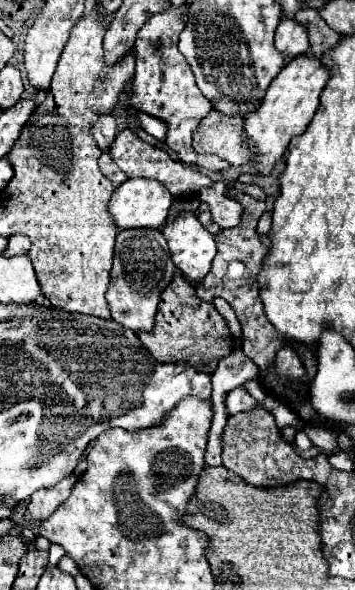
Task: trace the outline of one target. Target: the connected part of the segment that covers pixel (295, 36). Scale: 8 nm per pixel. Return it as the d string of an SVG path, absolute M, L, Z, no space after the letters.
M282 18L282 22L276 28L274 46L286 58L296 58L300 54L306 54L308 52L306 28L300 26L298 22L294 22L292 18Z

